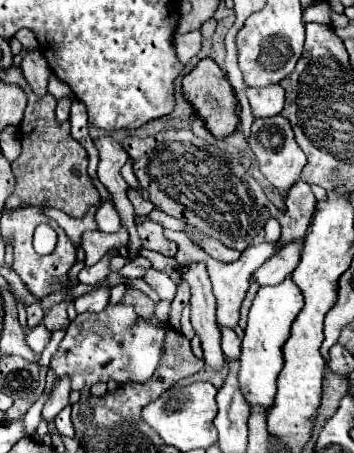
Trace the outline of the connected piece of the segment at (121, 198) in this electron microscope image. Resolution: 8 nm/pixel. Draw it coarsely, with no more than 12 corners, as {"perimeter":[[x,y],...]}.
{"perimeter":[[110,135],[94,139],[98,177],[112,193],[122,225],[130,233],[130,257],[140,249],[128,185],[120,169],[130,159]]}

